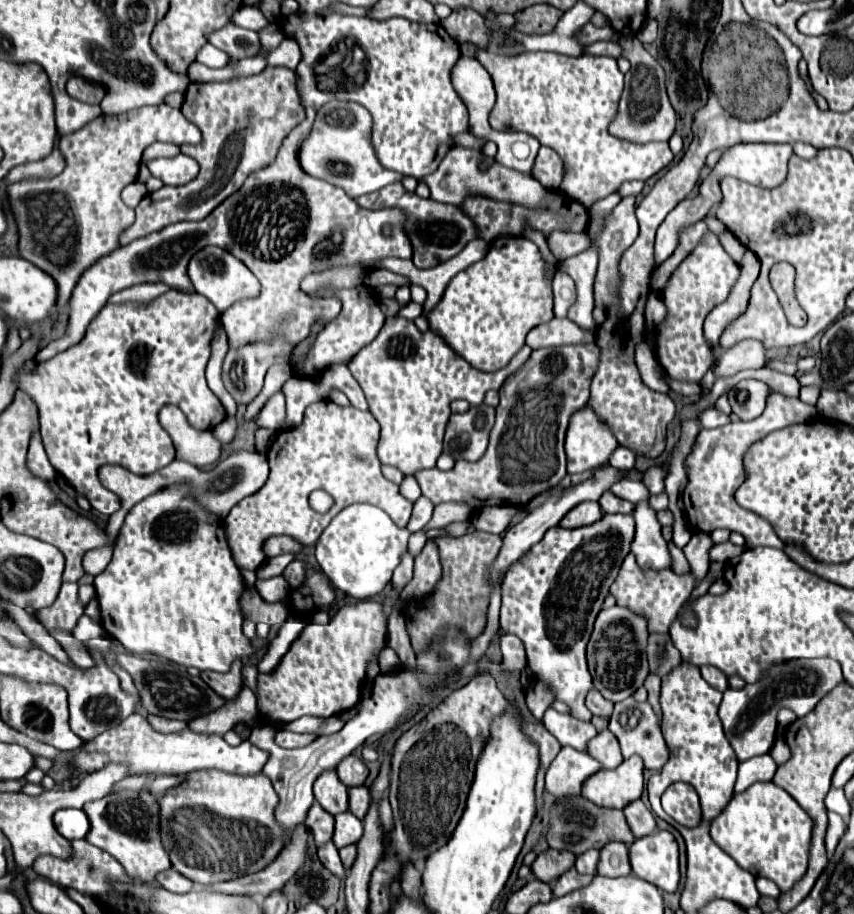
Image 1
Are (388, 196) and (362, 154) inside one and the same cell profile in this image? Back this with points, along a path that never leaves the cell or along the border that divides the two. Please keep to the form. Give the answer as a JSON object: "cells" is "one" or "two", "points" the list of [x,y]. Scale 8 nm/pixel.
{"cells":"two","points":[[354,198],[375,191],[379,191],[379,189],[382,189],[383,187],[390,185],[391,183],[401,182]]}

